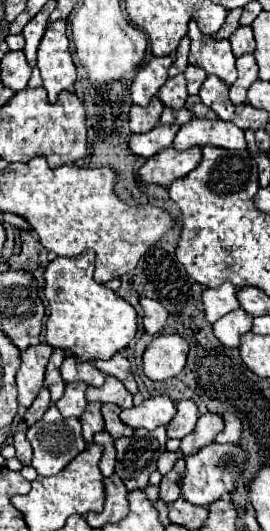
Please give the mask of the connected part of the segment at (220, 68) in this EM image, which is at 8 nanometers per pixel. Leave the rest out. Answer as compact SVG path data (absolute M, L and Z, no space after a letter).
M196 20L188 24L188 38L192 40L188 62L206 70L206 74L214 74L222 78L226 84L236 80L236 56L230 50L230 40L218 40L200 32Z

